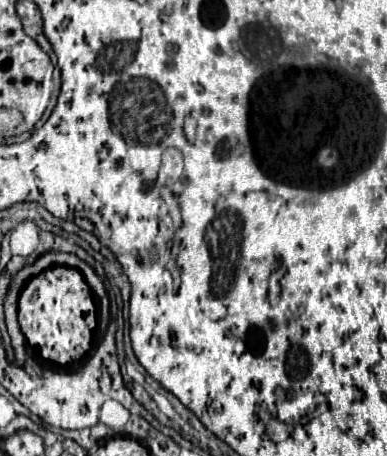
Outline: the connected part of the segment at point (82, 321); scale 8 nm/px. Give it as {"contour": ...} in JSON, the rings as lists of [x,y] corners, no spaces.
{"contour":[[[55,266],[31,278],[19,296],[19,324],[27,342],[39,352],[41,358],[57,364],[61,360],[61,348],[71,346],[75,350],[83,350],[77,358],[81,360],[91,348],[98,324],[93,292],[81,272],[67,266]]]}

